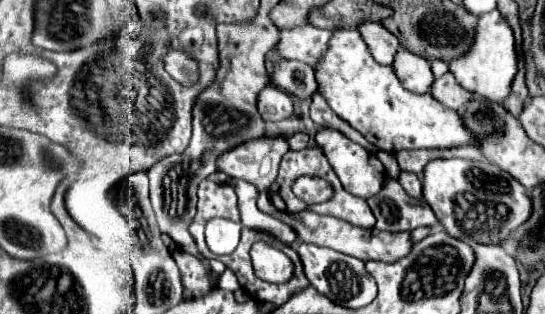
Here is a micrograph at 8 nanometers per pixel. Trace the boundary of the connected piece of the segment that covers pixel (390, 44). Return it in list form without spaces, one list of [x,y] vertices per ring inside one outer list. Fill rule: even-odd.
[[[365,23],[359,27],[359,31],[361,31],[365,43],[369,45],[373,59],[381,65],[391,65],[397,49],[401,47],[399,39],[379,23]]]

